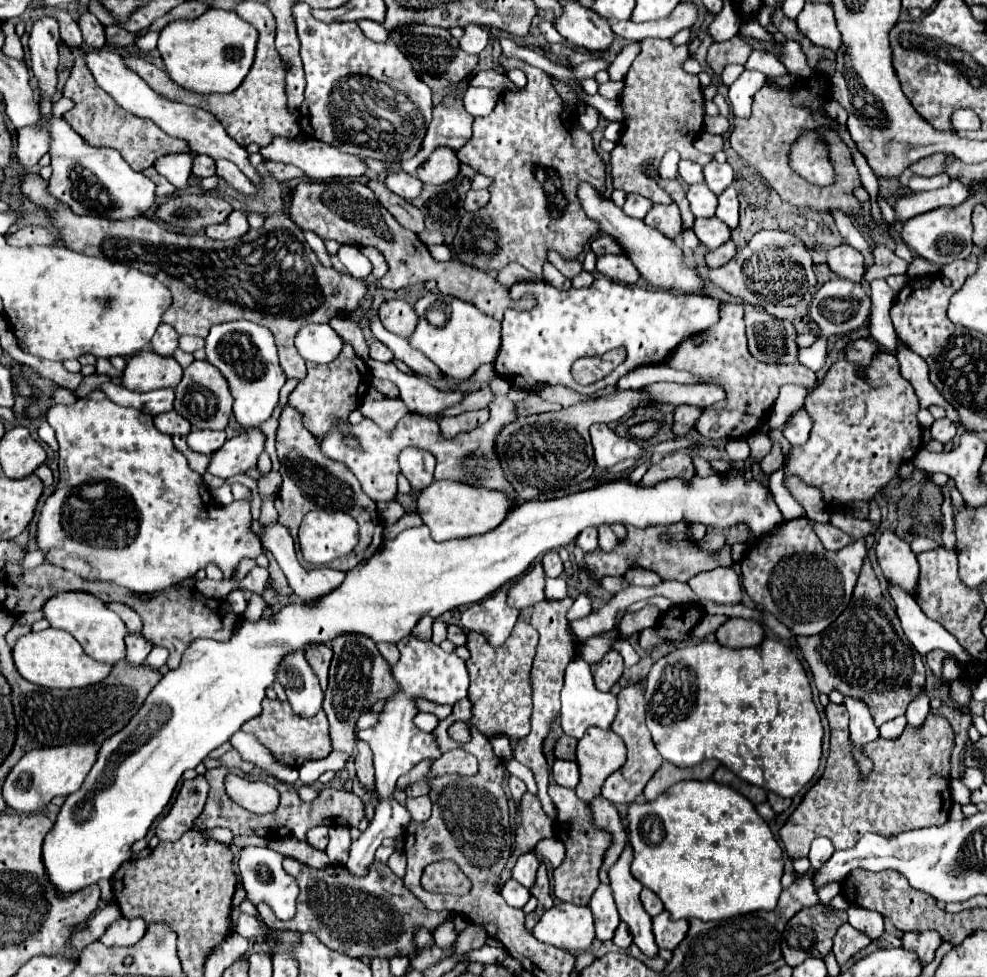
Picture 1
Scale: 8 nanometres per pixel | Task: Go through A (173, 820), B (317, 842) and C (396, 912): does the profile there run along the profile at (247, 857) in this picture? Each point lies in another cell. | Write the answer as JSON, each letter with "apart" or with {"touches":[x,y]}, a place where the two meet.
{"A":"apart","B":"apart","C":{"touches":[297,894]}}

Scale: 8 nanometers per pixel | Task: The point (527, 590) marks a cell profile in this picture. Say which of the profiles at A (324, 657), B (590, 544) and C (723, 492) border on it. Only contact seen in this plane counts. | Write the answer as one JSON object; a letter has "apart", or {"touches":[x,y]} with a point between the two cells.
{"A":"apart","B":"apart","C":{"touches":[527,569]}}

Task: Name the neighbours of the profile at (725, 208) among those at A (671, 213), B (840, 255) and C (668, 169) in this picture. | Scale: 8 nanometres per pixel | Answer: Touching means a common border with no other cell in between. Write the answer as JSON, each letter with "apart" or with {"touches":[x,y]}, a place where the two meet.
{"A":"apart","B":"apart","C":"apart"}

